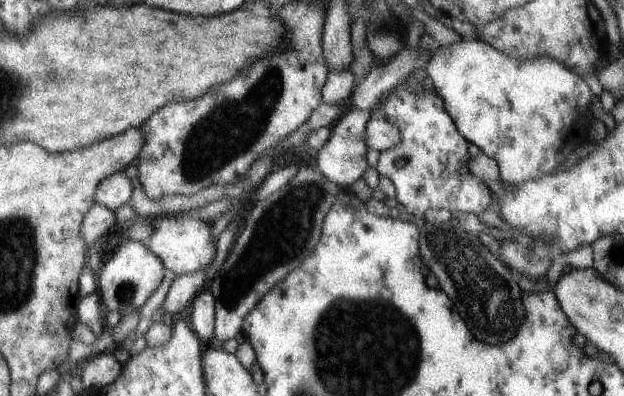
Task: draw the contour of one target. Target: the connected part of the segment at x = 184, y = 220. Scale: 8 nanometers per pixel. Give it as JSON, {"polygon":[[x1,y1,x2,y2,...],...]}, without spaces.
{"polygon":[[176,214,157,216,152,224,152,233,147,239,147,248,161,260,165,270,175,275,188,275,203,267,207,268,216,257,216,241,211,242,211,223,199,218,179,217]]}

